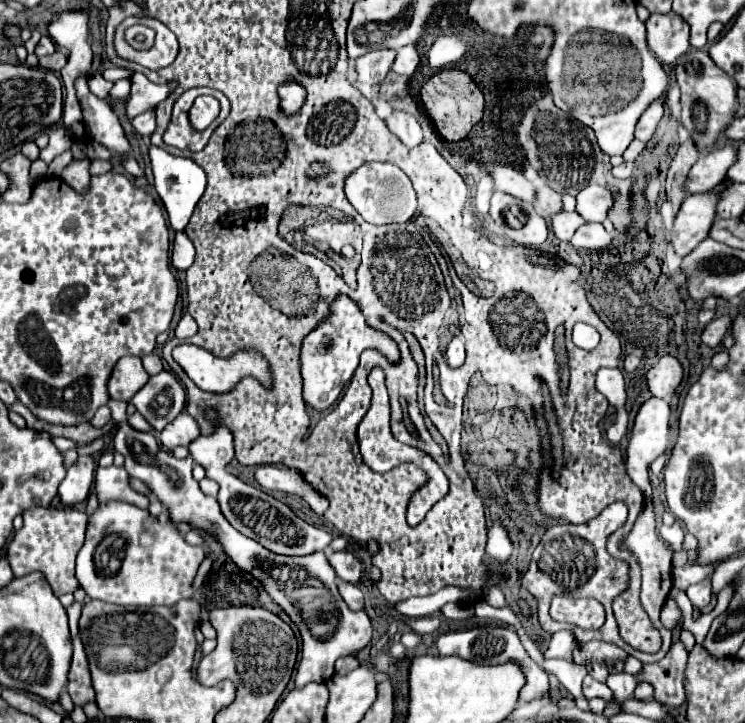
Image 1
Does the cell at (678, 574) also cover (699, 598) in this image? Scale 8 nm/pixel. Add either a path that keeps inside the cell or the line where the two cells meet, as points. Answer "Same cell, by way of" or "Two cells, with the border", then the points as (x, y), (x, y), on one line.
Two cells, with the border (686, 591), (691, 585), (709, 581)

